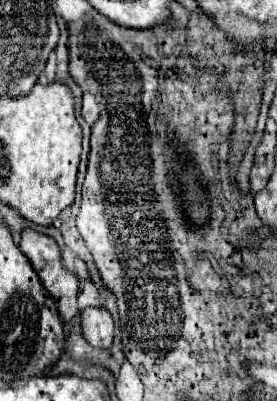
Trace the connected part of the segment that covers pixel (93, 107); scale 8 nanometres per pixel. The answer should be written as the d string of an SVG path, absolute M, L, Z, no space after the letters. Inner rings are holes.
M86 95L82 101L82 117L86 123L96 123L100 117L100 105L92 95Z

